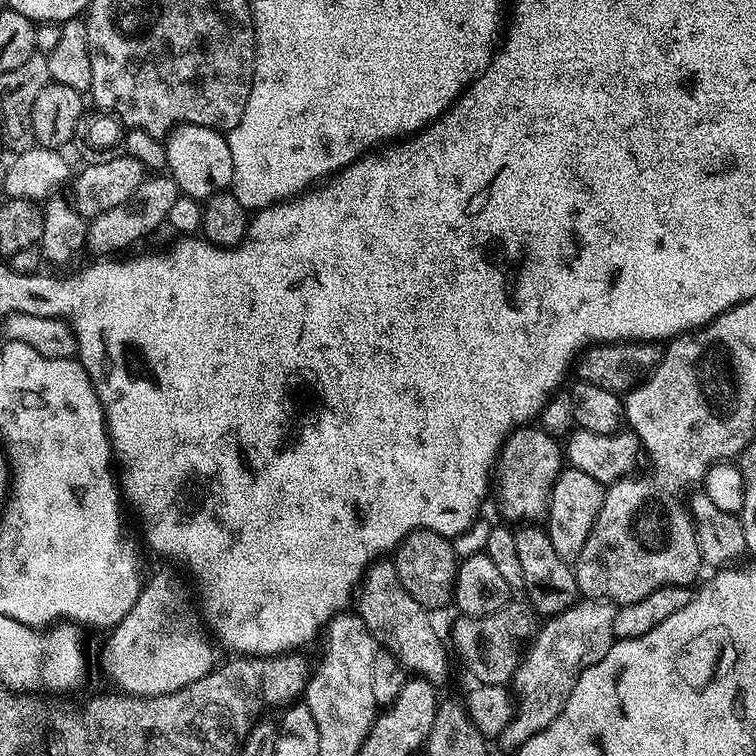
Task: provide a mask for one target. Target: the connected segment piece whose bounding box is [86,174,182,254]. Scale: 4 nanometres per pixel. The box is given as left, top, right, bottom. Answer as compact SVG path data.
M167 174L149 175L134 190L134 194L122 206L110 206L102 214L91 217L87 225L87 251L100 252L96 254L116 254L119 248L128 248L135 240L148 236L159 224L163 225L170 214L170 206L181 196L181 191L176 187L171 176Z

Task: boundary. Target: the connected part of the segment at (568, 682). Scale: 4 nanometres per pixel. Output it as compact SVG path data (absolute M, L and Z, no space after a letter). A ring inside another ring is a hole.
M584 598L569 606L565 612L545 619L541 628L539 625L510 679L514 711L498 735L504 754L512 753L558 718L582 669L601 660L614 643L612 622L615 617L616 608L613 605Z

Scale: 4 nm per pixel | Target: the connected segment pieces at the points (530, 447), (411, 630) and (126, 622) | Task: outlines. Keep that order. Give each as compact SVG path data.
M525 426L508 435L494 468L496 508L508 520L540 522L547 517L552 487L562 471L562 444L539 426Z
M391 559L377 560L364 573L364 579L358 585L358 595L354 600L354 612L362 618L366 630L370 630L377 645L391 652L399 660L405 673L415 674L433 686L440 686L447 678L449 649L445 641L444 644L440 641L440 636L428 617L431 616L429 609L414 602L414 598L406 594L406 586L398 582L398 570Z
M156 576L141 587L134 606L107 633L108 641L100 654L104 672L117 684L121 693L130 696L161 696L198 682L212 671L213 645L196 632L183 628L168 611L172 608L172 584L164 576Z

